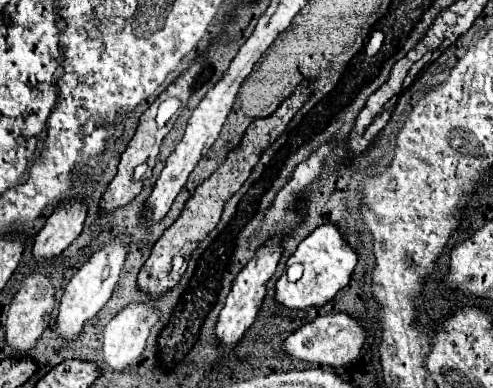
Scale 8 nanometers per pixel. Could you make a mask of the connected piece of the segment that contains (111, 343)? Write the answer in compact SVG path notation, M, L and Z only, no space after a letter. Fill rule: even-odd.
M146 302L128 304L118 312L104 328L104 362L112 370L132 364L144 352L148 334L158 318L160 310Z

